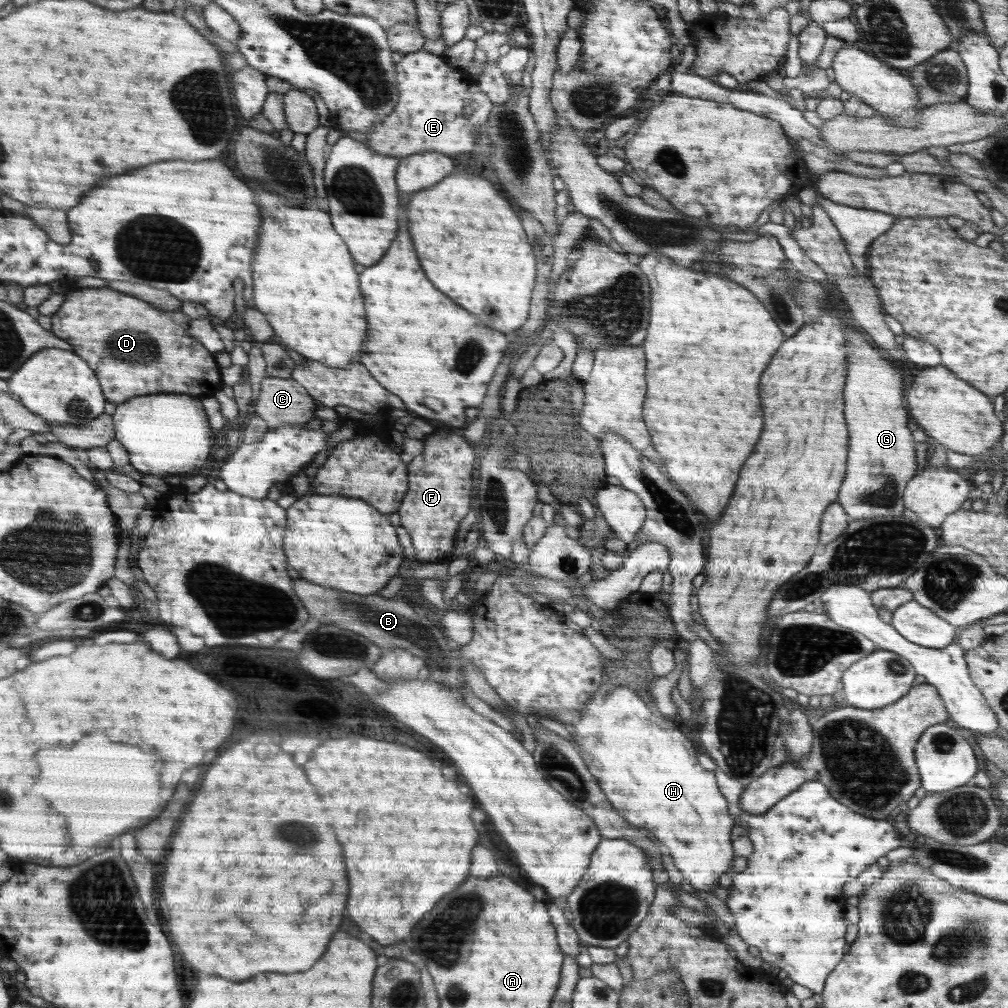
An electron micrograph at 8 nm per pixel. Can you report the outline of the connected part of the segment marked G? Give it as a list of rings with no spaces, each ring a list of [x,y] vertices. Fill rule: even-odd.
[[[851,322],[848,326],[843,326],[844,336],[846,336],[846,368],[848,368],[848,376],[846,376],[846,386],[844,386],[844,416],[846,416],[846,424],[848,424],[848,434],[850,434],[850,446],[848,446],[848,468],[846,468],[846,478],[842,482],[842,498],[838,498],[838,504],[846,508],[846,514],[850,515],[853,519],[867,519],[870,517],[880,517],[886,515],[900,516],[904,512],[904,486],[906,482],[913,480],[914,474],[918,471],[919,464],[916,464],[916,450],[914,449],[914,440],[912,440],[912,430],[906,426],[908,418],[906,418],[906,406],[904,406],[904,368],[900,368],[898,363],[888,357],[886,351],[882,347],[878,347],[873,338],[870,337],[865,331],[856,330],[851,328]]]

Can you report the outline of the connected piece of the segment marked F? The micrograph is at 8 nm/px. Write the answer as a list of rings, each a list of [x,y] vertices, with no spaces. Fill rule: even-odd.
[[[439,430],[424,439],[426,441],[423,442],[422,453],[415,456],[409,464],[409,492],[405,494],[398,512],[401,526],[406,528],[412,538],[415,558],[424,563],[446,562],[454,544],[454,534],[458,533],[458,522],[470,510],[470,497],[475,493],[470,492],[475,488],[472,482],[472,470],[476,462],[475,448],[472,448],[472,444],[464,440],[464,437],[460,438],[456,433],[440,436]]]

